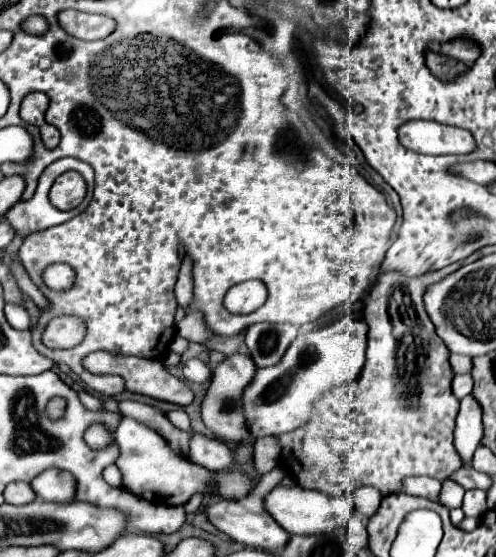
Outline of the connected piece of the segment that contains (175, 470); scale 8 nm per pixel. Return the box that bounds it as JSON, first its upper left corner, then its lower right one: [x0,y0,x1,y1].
[113,417,251,505]

